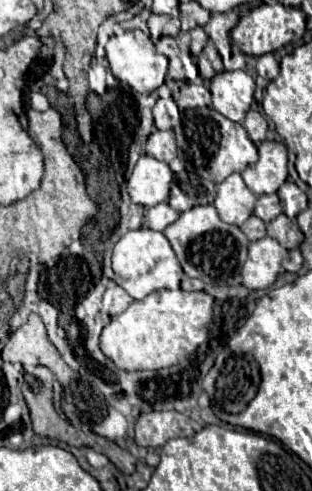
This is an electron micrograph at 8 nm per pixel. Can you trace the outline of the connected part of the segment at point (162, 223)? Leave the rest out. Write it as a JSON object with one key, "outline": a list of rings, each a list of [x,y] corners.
{"outline":[[[161,202],[153,208],[147,208],[145,212],[145,226],[157,232],[163,232],[169,224],[173,224],[179,218],[179,212],[175,212],[167,202]]]}

